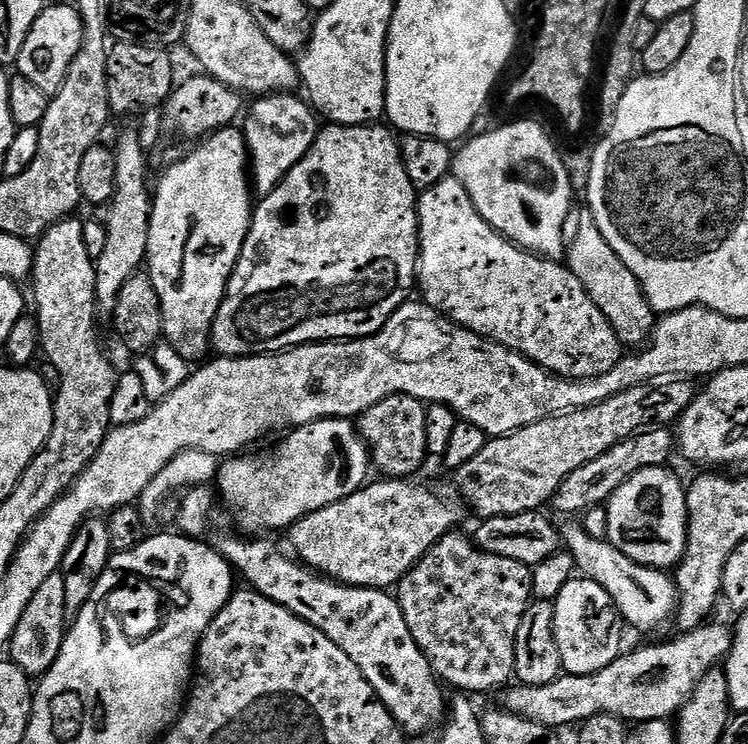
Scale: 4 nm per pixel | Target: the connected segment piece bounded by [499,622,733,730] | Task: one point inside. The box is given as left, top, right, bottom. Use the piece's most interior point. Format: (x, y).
(654, 683)

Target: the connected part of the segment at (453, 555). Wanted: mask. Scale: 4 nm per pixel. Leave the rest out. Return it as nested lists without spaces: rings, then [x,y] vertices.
[[[453,530],[447,532],[400,579],[398,599],[402,618],[406,618],[406,626],[410,626],[414,642],[418,642],[418,650],[422,650],[432,671],[445,685],[453,684],[456,690],[464,694],[495,693],[513,679],[518,626],[522,622],[522,614],[526,614],[533,599],[532,568],[529,565],[514,562],[514,558],[502,558],[493,552],[484,552],[471,535],[463,536],[460,530]]]

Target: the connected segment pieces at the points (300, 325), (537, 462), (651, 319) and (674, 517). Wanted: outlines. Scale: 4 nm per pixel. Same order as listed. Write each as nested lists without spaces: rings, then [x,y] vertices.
[[[380,122],[371,124],[328,124],[316,133],[314,146],[282,178],[282,182],[255,205],[252,213],[252,225],[242,254],[238,258],[232,277],[228,279],[228,289],[220,304],[218,314],[212,323],[211,347],[216,348],[221,357],[225,356],[262,356],[274,352],[283,352],[298,348],[301,344],[319,344],[321,342],[339,342],[341,340],[361,340],[363,336],[372,336],[384,327],[392,316],[406,301],[418,280],[418,257],[420,254],[420,223],[416,213],[418,189],[410,182],[406,166],[402,162],[400,142],[397,133],[391,127]]]
[[[665,378],[651,384],[639,384],[630,390],[622,390],[604,402],[594,406],[575,408],[572,412],[562,412],[559,416],[548,416],[544,420],[534,422],[530,426],[520,428],[510,436],[493,436],[478,450],[475,458],[470,458],[466,466],[455,469],[456,488],[460,496],[477,512],[477,517],[509,516],[543,509],[551,501],[553,494],[578,470],[578,466],[586,466],[586,462],[594,462],[598,454],[606,454],[610,446],[622,442],[626,438],[643,432],[646,428],[663,428],[675,425],[680,415],[690,406],[696,397],[697,385],[688,378]]]
[[[586,206],[573,207],[572,213],[568,215],[568,221],[564,224],[564,234],[566,237],[566,266],[572,271],[574,278],[578,278],[578,282],[582,282],[582,290],[586,290],[586,294],[590,294],[590,302],[594,302],[594,306],[598,306],[598,310],[602,310],[602,318],[606,318],[606,322],[610,322],[617,341],[621,345],[643,345],[651,337],[652,329],[656,327],[657,313],[653,312],[638,278],[634,278],[634,274],[630,274],[630,270],[626,270],[626,262],[622,262],[622,258],[618,258],[618,254],[614,254],[610,242],[606,242],[606,238],[602,238],[602,230],[598,230],[598,222],[594,222],[592,211]]]
[[[661,466],[658,468],[644,468],[638,474],[634,474],[625,482],[622,486],[618,486],[618,490],[615,494],[608,499],[607,509],[608,509],[608,534],[607,541],[613,544],[618,550],[622,550],[622,554],[626,554],[626,558],[630,558],[634,562],[639,564],[645,564],[651,568],[659,568],[661,570],[672,570],[675,569],[676,565],[680,563],[681,558],[684,556],[684,547],[688,541],[688,507],[686,506],[686,498],[688,497],[686,491],[685,481],[680,481],[674,473],[671,472],[671,467]]]

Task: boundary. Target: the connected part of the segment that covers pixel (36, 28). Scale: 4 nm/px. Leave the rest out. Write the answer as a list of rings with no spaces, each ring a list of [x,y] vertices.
[[[49,3],[44,7],[34,26],[30,26],[30,34],[26,34],[22,54],[18,54],[14,65],[19,75],[30,78],[30,82],[34,82],[34,86],[38,86],[38,90],[42,90],[49,98],[62,86],[66,70],[70,62],[74,62],[84,41],[84,23],[80,17],[80,9],[68,4]]]

